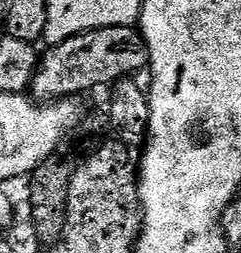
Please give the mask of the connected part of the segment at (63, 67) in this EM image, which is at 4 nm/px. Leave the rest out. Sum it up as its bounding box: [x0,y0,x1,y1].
[32,26,150,104]

